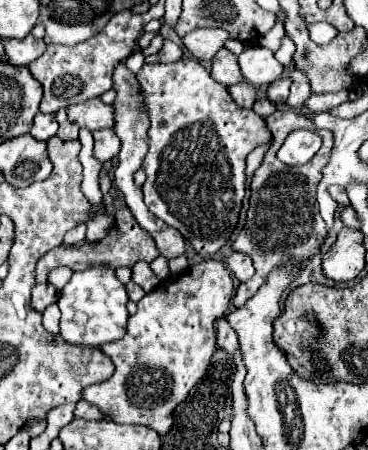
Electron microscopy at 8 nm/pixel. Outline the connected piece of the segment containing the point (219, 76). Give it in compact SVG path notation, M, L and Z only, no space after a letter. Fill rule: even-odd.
M220 49L212 59L212 77L226 87L230 87L232 83L240 83L244 77L240 73L236 55L230 53L228 49Z

